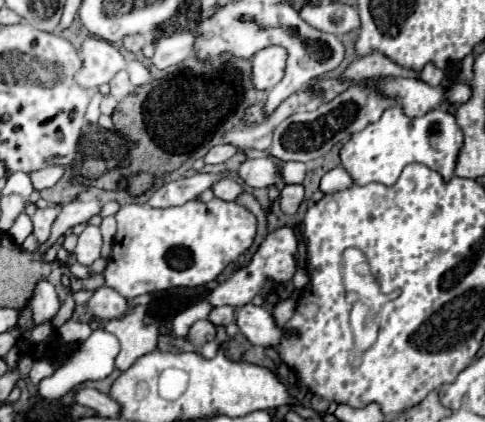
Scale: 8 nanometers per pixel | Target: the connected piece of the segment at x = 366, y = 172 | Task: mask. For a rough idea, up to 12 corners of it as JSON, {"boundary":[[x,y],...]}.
{"boundary":[[391,107],[339,149],[353,185],[395,185],[423,163],[455,177],[463,131]]}

